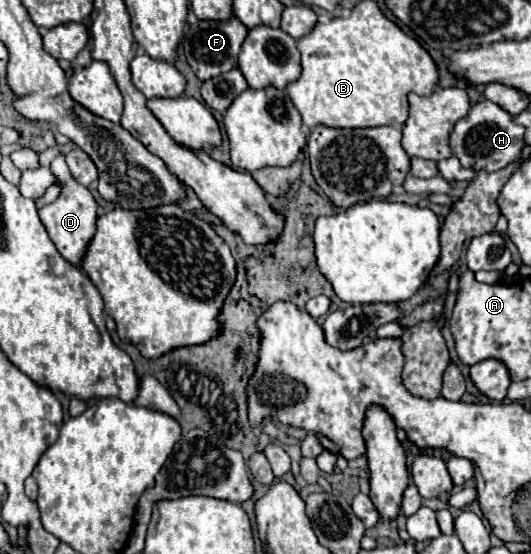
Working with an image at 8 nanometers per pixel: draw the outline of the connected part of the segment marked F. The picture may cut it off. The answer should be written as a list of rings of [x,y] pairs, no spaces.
[[[232,17],[228,21],[196,21],[188,27],[182,39],[184,55],[188,59],[188,65],[196,73],[200,81],[208,81],[220,73],[226,73],[230,69],[238,67],[238,55],[240,47],[248,35],[248,27],[240,23],[240,19]]]

